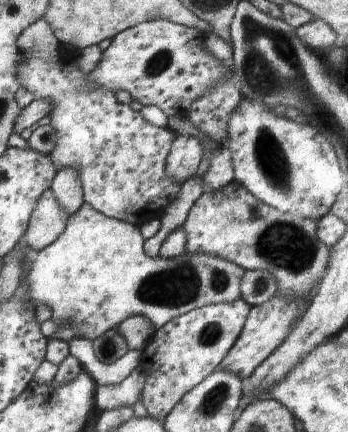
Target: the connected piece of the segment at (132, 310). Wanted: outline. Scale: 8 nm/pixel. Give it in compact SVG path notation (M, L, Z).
M85 202L76 214L67 220L67 228L50 247L37 251L36 260L26 274L26 286L30 300L46 304L52 312L52 320L64 322L51 338L70 342L76 336L93 341L106 335L123 320L132 316L146 316L156 330L172 319L191 310L218 303L231 303L241 297L240 280L245 270L224 258L208 254L184 254L176 258L152 258L146 251L146 240L137 225L120 221L96 212Z

